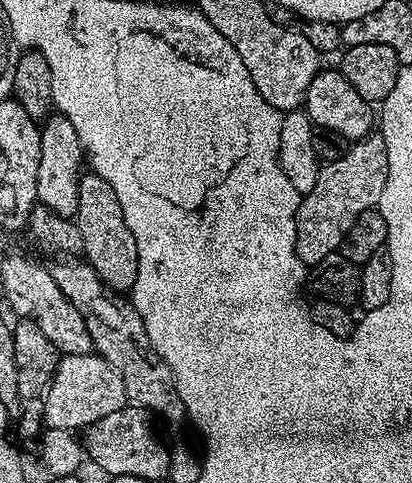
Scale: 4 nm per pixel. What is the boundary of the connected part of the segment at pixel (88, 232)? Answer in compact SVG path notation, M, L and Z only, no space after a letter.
M91 172L81 173L74 221L78 232L82 232L83 257L104 281L104 285L113 292L131 291L138 274L138 244L134 240L134 232L126 228L126 216L122 216L118 192L114 192L114 188L110 188L102 176Z

